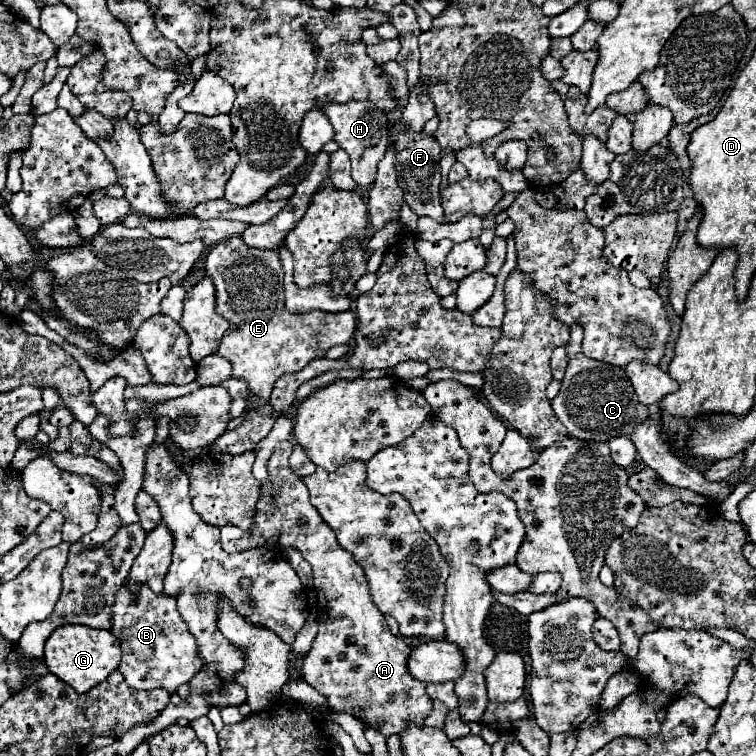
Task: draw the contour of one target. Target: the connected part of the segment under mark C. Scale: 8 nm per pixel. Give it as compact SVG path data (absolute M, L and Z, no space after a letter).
M570 327L570 341L566 345L568 367L566 377L552 407L556 417L566 425L568 435L580 441L610 441L618 435L630 435L648 417L648 407L644 407L622 367L612 367L602 361L588 359L582 353L582 327Z

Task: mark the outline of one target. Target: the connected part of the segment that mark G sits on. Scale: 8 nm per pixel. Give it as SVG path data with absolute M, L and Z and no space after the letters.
M62 625L46 641L44 663L52 675L68 683L78 693L90 691L94 685L102 683L122 661L122 649L118 637L110 631L100 631L84 625Z

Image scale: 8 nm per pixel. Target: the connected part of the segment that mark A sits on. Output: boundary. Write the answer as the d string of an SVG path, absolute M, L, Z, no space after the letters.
M276 445L268 461L268 479L260 483L254 527L250 531L232 525L222 527L222 549L238 553L265 547L283 553L292 547L312 565L314 589L318 593L320 631L306 655L306 667L302 665L302 679L326 697L330 711L348 713L360 719L366 727L370 725L378 729L384 737L402 733L406 721L424 725L424 717L432 709L432 699L426 693L426 683L416 681L408 673L406 663L410 647L404 639L390 633L384 615L370 597L362 567L338 545L334 531L310 505L306 485L290 471L290 453L292 445Z

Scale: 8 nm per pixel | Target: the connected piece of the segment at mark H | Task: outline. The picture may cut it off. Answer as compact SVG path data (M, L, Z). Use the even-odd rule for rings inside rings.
M348 101L348 103L326 103L322 113L334 127L334 141L344 149L352 161L352 177L360 187L370 187L376 177L376 165L384 157L388 147L388 121L376 105L370 101Z

